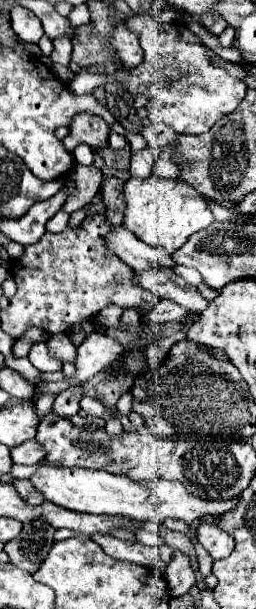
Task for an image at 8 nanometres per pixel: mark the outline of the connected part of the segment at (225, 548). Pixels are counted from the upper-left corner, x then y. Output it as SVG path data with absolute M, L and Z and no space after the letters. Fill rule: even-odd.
M202 523L196 529L196 537L198 537L198 543L210 553L214 561L228 557L234 549L234 539L228 533L216 529L212 523Z

